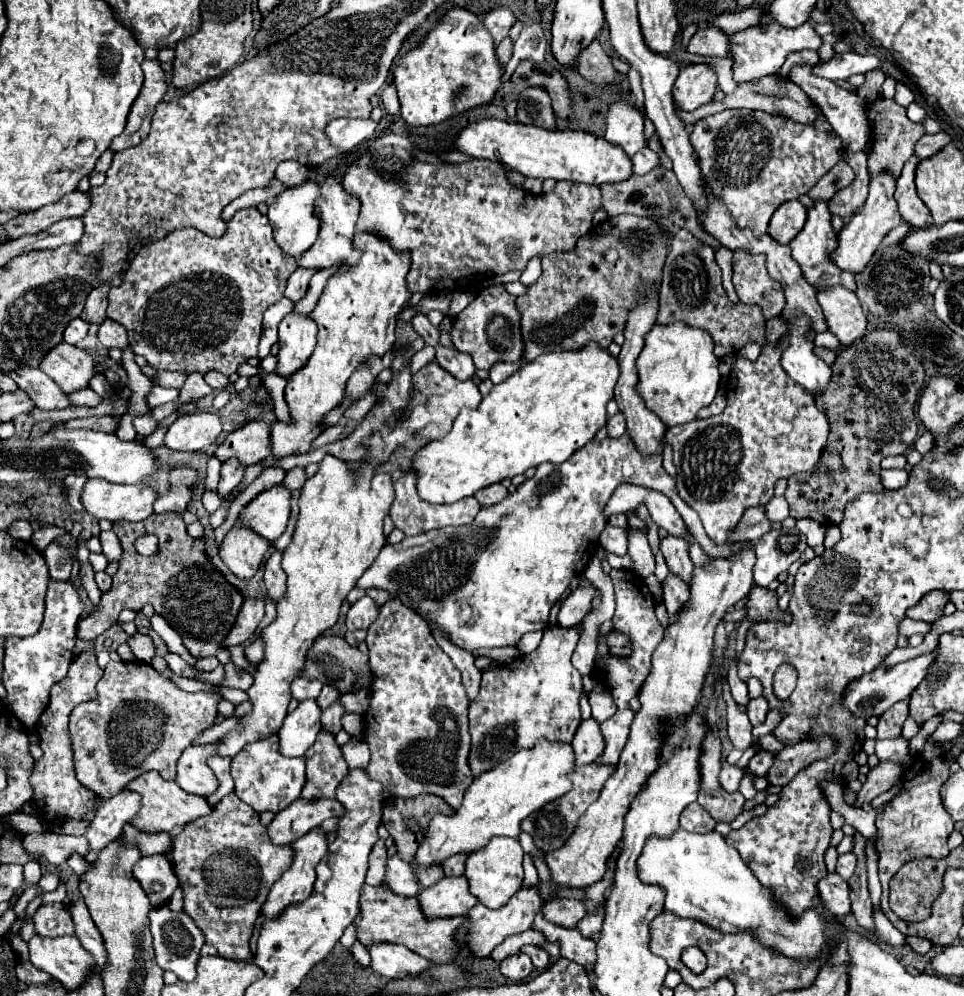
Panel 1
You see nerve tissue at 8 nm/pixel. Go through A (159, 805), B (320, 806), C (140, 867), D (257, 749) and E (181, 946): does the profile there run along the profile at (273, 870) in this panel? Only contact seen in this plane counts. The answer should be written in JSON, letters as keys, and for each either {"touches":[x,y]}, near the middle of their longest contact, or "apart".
{"A":{"touches":[198,817]},"B":{"touches":[272,841]},"C":{"touches":[176,876]},"D":{"touches":[245,803]},"E":{"touches":[196,924]}}

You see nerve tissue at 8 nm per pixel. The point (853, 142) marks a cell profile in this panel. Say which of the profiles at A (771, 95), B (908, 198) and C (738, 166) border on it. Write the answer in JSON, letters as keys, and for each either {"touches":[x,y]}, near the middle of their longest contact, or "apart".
{"A":{"touches":[805,93]},"B":"apart","C":{"touches":[833,130]}}

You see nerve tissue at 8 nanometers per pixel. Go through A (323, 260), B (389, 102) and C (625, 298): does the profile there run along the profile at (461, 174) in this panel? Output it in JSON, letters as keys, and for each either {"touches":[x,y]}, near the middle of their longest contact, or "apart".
{"A":{"touches":[353,197]},"B":"apart","C":{"touches":[574,245]}}

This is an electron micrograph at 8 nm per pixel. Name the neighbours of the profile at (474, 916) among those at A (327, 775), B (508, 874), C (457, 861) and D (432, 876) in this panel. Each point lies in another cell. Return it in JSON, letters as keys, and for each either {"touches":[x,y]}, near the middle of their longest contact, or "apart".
{"A":"apart","B":{"touches":[501,906]},"C":"apart","D":"apart"}

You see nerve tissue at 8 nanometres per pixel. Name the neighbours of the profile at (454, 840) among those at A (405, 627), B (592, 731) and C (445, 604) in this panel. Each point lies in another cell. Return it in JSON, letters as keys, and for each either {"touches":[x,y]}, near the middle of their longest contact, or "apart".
{"A":{"touches":[463,794]},"B":{"touches":[573,754]},"C":"apart"}

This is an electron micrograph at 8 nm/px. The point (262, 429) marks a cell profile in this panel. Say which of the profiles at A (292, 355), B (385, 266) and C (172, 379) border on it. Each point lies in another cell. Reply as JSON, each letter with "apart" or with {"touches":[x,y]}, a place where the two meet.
{"A":"apart","B":{"touches":[269,438]},"C":"apart"}

